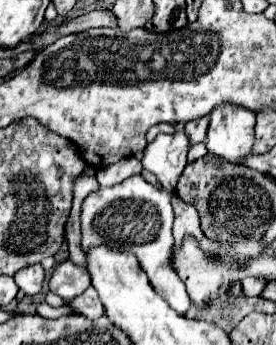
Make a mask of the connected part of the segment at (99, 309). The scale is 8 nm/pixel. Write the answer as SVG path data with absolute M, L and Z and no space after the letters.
M91 286L83 296L79 296L79 298L75 298L73 302L71 302L71 306L73 306L73 312L79 312L79 314L83 314L83 316L87 316L87 318L99 318L99 316L103 316L103 304L99 302L99 296L97 296L97 290Z

